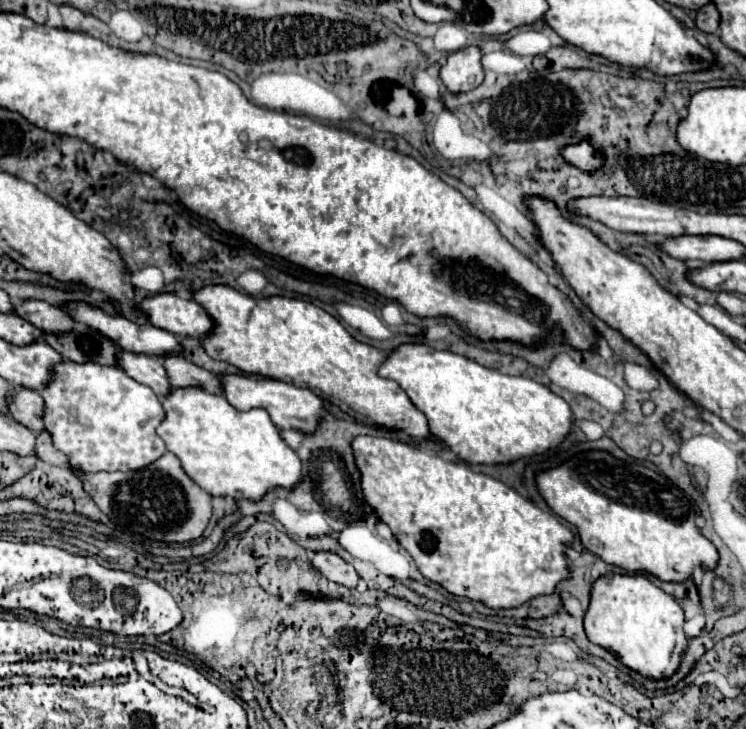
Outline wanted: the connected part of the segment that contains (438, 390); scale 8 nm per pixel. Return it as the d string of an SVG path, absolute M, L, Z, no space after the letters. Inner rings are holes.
M424 343L398 345L380 363L378 375L396 381L406 391L414 407L426 415L432 437L442 441L450 451L468 463L508 463L524 455L544 453L562 443L572 425L572 411L568 403L554 395L548 387L528 377L504 375L496 369L478 365L474 359L456 355L452 351L438 351Z

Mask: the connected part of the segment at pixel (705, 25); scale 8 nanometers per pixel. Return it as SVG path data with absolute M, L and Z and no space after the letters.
M714 3L704 5L698 15L696 15L696 27L704 33L716 33L718 31L718 23L720 23L720 15L714 7Z

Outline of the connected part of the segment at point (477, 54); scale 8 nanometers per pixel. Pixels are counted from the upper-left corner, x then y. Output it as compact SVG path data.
M474 45L448 55L448 63L440 69L440 79L452 93L476 89L484 81L482 51Z

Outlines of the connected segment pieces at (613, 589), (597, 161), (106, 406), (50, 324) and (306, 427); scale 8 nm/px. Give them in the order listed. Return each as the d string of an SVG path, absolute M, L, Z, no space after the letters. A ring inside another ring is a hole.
M608 573L594 581L590 605L584 617L584 629L592 643L614 653L626 667L652 679L670 677L686 649L682 631L684 613L672 595L664 593L644 575ZM676 649L676 657L674 657Z
M586 141L576 147L568 145L568 149L564 149L564 157L568 157L572 165L580 165L580 169L596 169L596 165L602 165L602 155L594 155L594 149Z
M60 361L54 365L54 379L40 389L40 395L44 399L44 429L50 433L54 447L68 457L68 463L74 471L136 471L166 453L164 441L156 435L156 427L164 419L160 399L152 389L128 377L120 367L108 367L94 361Z
M26 299L14 307L14 313L46 333L68 333L68 329L74 329L74 321L60 307L44 301Z
M222 373L218 375L222 383L222 395L226 401L240 411L248 411L254 407L262 407L268 411L272 423L276 427L284 429L298 429L298 431L312 431L318 425L320 415L324 413L322 409L322 399L314 395L308 389L298 389L296 385L276 381L276 379L264 379L264 377L250 377L250 375L240 375L240 373Z

